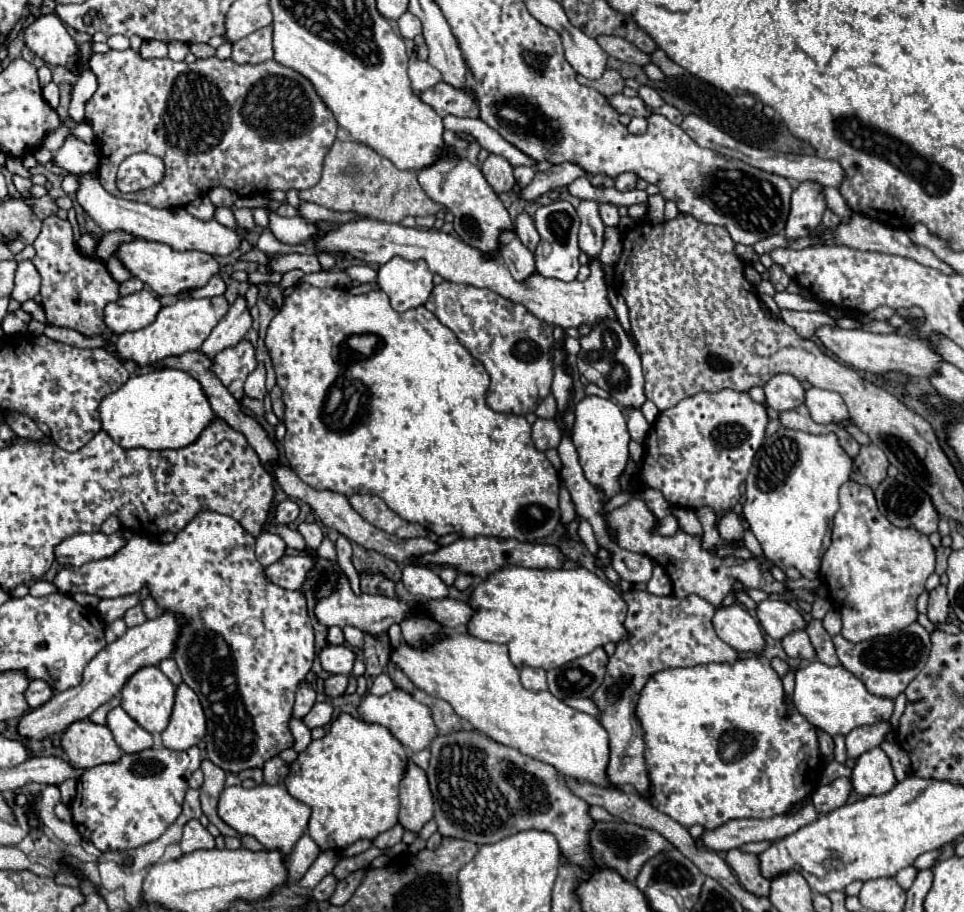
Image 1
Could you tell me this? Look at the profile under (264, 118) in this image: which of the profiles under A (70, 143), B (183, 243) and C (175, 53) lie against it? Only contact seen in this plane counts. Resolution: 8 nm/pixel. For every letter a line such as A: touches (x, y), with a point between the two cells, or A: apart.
A: touches (99, 157)
B: touches (133, 200)
C: touches (175, 60)

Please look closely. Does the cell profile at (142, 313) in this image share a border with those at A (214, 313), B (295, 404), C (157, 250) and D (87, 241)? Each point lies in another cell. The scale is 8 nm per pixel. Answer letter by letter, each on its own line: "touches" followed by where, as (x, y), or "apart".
A: touches (143, 326)
B: apart
C: touches (153, 291)
D: apart

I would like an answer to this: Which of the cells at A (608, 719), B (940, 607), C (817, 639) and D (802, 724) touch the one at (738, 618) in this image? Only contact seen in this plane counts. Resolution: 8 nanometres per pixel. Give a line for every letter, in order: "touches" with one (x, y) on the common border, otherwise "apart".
A: touches (721, 638)
B: apart
C: apart
D: touches (752, 654)

